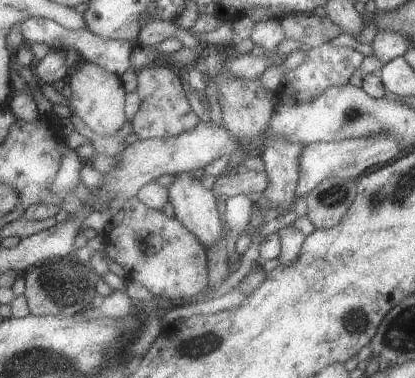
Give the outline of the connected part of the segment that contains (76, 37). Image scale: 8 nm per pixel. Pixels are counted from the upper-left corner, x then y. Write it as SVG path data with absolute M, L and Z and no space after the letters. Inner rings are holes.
M34 16L28 18L23 25L23 34L26 41L45 43L50 50L70 51L74 49L79 57L85 59L86 62L92 62L101 65L104 69L117 73L119 76L124 75L130 67L134 67L131 55L136 47L140 47L139 40L107 40L88 28L81 30L71 30L61 26L56 20Z

